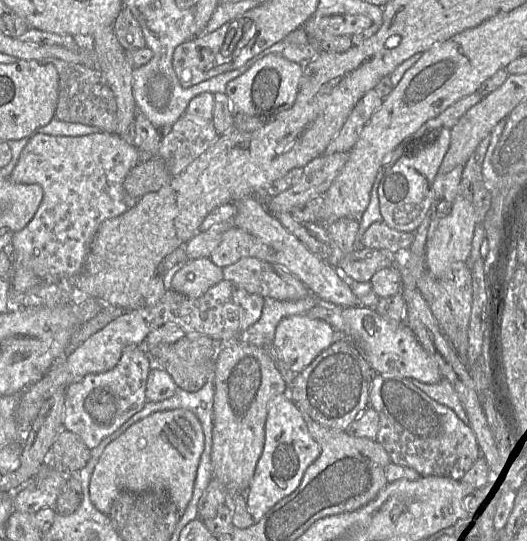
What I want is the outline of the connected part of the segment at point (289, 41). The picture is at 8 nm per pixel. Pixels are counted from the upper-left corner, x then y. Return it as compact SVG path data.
M299 27L281 41L262 51L262 56L258 60L270 53L279 53L286 59L304 66L322 51L313 47L305 30Z

